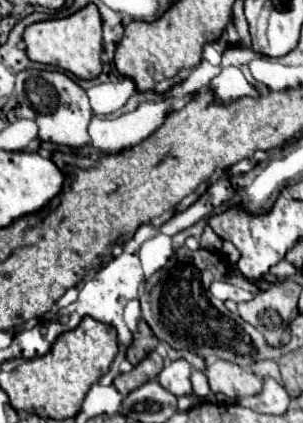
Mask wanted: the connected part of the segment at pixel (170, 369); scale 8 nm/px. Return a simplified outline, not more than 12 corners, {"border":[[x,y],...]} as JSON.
{"border":[[186,360],[162,368],[158,382],[176,398],[194,396]]}

